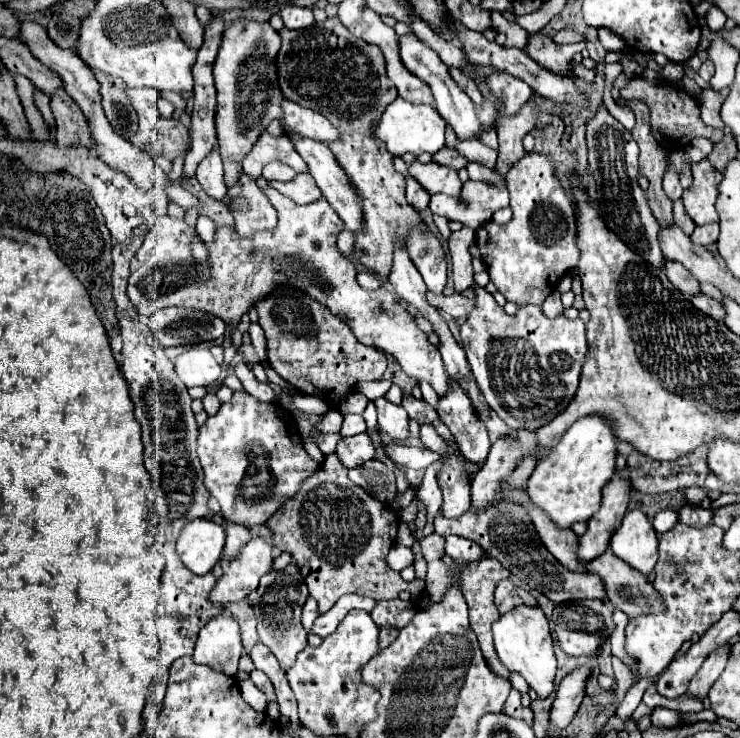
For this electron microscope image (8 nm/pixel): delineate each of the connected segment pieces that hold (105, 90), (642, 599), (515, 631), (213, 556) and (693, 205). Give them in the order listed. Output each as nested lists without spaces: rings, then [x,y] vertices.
[[[92,69],[92,73],[94,73],[96,81],[100,83],[102,107],[104,107],[104,113],[106,113],[112,129],[120,137],[130,139],[138,129],[138,117],[126,97],[124,81],[118,81],[118,77],[110,77],[108,73],[102,73],[98,69]]]
[[[606,549],[598,559],[592,559],[588,563],[584,563],[584,569],[588,573],[594,573],[598,577],[602,577],[602,583],[606,585],[606,593],[608,593],[608,601],[622,609],[628,617],[636,617],[642,613],[660,613],[662,611],[662,601],[660,595],[654,591],[654,587],[646,581],[646,577],[642,573],[638,573],[634,567],[626,565],[624,561],[620,561],[618,557],[614,557],[614,553],[610,553],[610,549]]]
[[[518,607],[512,609],[510,613],[504,613],[494,625],[494,645],[500,661],[510,669],[520,673],[526,683],[536,691],[538,699],[548,699],[554,691],[554,677],[556,677],[556,657],[552,649],[552,637],[550,637],[550,627],[548,619],[544,617],[542,609],[532,609],[532,607]]]
[[[194,519],[184,525],[176,541],[182,563],[196,575],[210,571],[224,549],[224,527],[210,519]]]
[[[704,159],[698,165],[692,165],[692,177],[694,177],[692,187],[686,189],[682,195],[686,213],[696,225],[718,221],[714,203],[718,195],[718,183],[722,181],[722,173],[718,173],[708,163],[708,159]]]

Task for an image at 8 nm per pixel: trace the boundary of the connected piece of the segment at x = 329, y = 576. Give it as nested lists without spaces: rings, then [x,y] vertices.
[[[334,453],[326,457],[322,469],[318,469],[314,477],[308,477],[302,483],[302,489],[298,489],[290,501],[284,501],[282,509],[278,509],[278,513],[274,513],[264,525],[272,531],[272,545],[292,555],[292,563],[298,565],[310,597],[314,597],[320,605],[320,613],[326,613],[346,593],[360,593],[364,597],[372,597],[374,601],[382,601],[396,599],[400,591],[418,595],[424,589],[424,581],[406,583],[400,573],[392,571],[386,563],[386,555],[396,539],[398,515],[390,505],[374,501],[374,497],[370,497],[362,487],[354,485],[348,479],[348,469]]]

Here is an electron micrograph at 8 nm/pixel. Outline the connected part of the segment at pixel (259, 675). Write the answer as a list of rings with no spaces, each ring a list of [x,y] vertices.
[[[254,669],[252,673],[250,673],[250,679],[266,693],[266,697],[268,697],[268,701],[276,701],[276,695],[274,695],[274,687],[270,685],[270,679],[262,673],[262,671],[258,671],[258,669]]]

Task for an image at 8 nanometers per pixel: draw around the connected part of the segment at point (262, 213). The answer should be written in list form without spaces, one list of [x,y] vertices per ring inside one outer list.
[[[242,171],[236,185],[240,185],[238,197],[242,197],[248,205],[248,211],[234,211],[234,223],[240,235],[252,235],[256,231],[270,231],[276,227],[276,209],[270,205],[268,197],[258,189],[250,177]]]

